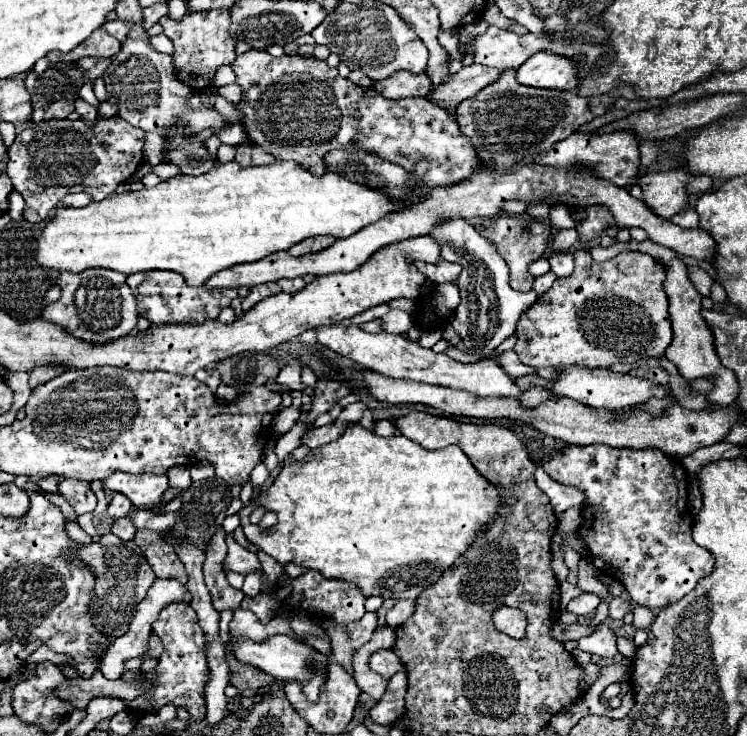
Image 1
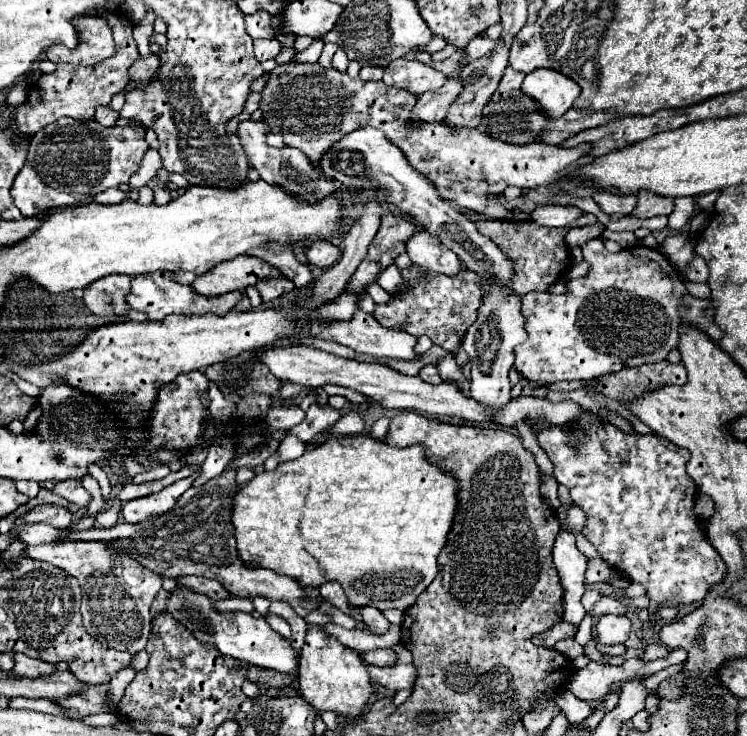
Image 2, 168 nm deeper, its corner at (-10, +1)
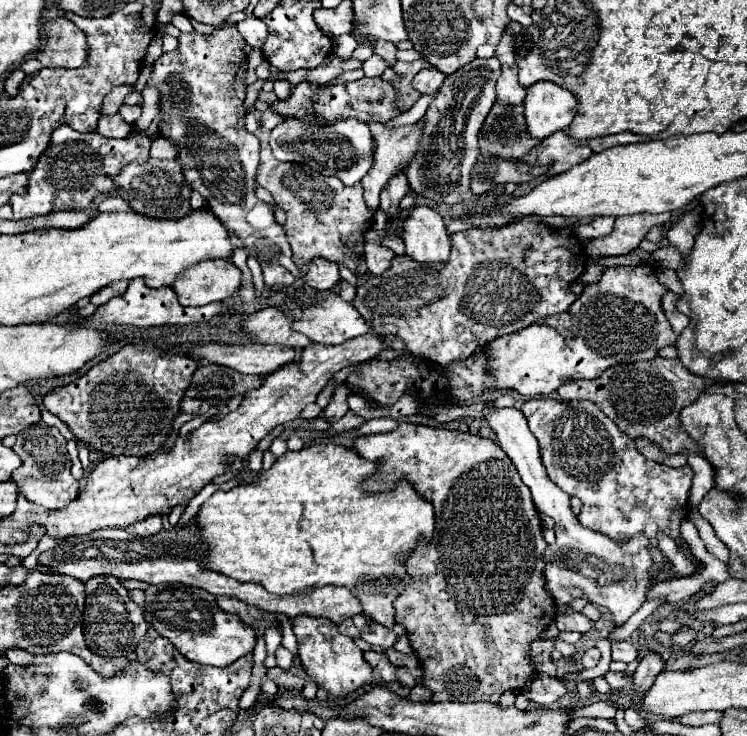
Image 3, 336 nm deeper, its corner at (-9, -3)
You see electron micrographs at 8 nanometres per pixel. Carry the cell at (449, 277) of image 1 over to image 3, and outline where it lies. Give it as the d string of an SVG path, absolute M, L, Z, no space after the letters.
M417 206L405 218L401 238L405 242L405 254L419 264L441 262L447 264L451 240L445 232L443 218L427 206Z

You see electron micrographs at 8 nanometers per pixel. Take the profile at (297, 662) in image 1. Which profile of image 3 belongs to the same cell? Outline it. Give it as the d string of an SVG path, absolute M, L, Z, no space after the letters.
M183 584L173 586L149 586L145 590L147 608L145 618L161 636L171 640L171 644L189 660L209 666L229 666L241 656L253 654L257 644L257 630L245 624L239 616L221 612L217 608L215 596L201 590L189 588Z

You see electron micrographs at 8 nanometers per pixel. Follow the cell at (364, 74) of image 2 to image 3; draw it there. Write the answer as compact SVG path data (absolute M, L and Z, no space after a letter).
M373 54L369 60L363 62L365 76L381 76L385 68L387 68L387 62L381 56L377 56L377 54Z

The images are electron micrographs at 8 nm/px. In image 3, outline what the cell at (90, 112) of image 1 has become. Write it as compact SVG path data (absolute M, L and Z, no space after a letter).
M111 114L111 116L99 118L97 132L107 136L107 138L121 138L121 136L127 136L131 132L131 126L125 120L121 120L119 114Z

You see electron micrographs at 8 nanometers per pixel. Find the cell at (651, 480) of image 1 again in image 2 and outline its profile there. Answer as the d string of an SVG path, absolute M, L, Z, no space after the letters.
M582 412L578 420L566 426L542 426L538 442L554 464L554 478L564 484L576 506L586 514L582 534L596 546L600 556L632 582L644 584L648 598L656 604L690 604L704 600L712 586L726 576L726 564L710 544L694 514L696 484L686 474L690 452L662 440L660 436L624 434L612 424L594 424L594 416Z

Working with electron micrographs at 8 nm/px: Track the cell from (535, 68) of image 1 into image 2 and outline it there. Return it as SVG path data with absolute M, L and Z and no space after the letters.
M540 68L524 78L522 92L534 98L540 112L546 112L546 116L550 118L560 118L578 98L580 88L564 74Z

